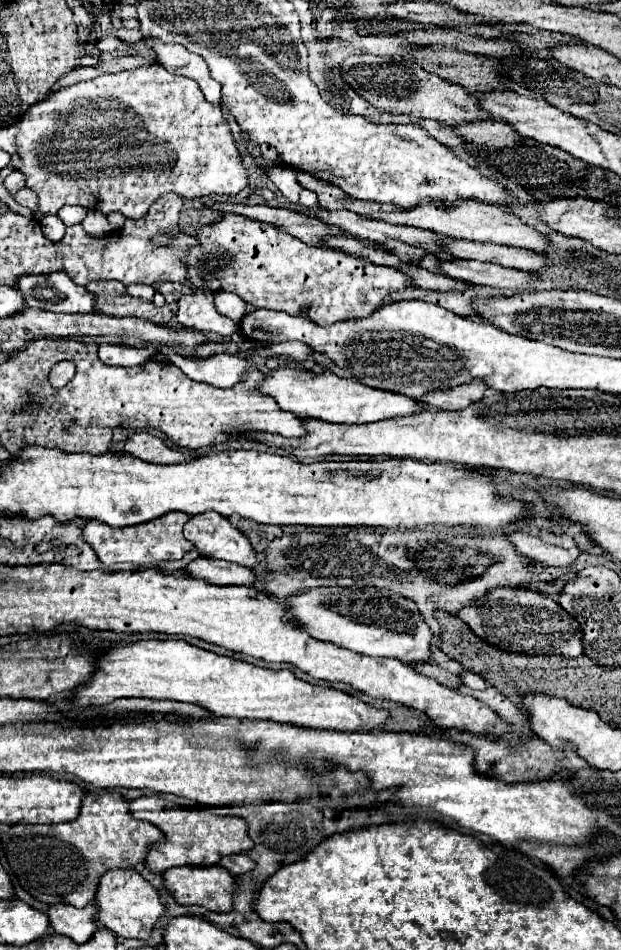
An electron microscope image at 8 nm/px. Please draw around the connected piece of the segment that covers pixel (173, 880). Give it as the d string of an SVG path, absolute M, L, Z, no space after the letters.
M178 866L168 868L164 874L164 886L174 896L180 906L204 906L210 912L228 912L232 906L232 890L234 890L234 876L224 872L218 866Z

